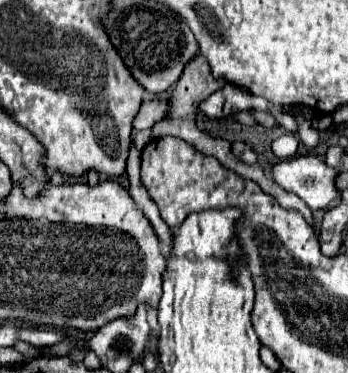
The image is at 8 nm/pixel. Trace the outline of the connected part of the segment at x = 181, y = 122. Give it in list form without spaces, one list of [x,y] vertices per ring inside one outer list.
[[[196,54],[188,64],[186,64],[186,70],[182,72],[182,76],[178,78],[174,90],[168,94],[168,112],[162,120],[158,120],[154,126],[152,126],[152,136],[154,138],[160,138],[160,136],[178,136],[178,138],[184,138],[188,144],[192,144],[196,150],[200,150],[202,154],[210,154],[214,158],[220,160],[222,166],[234,170],[238,176],[242,178],[248,178],[248,180],[254,180],[256,184],[260,184],[260,188],[270,194],[272,198],[276,198],[284,208],[296,208],[310,226],[314,226],[314,218],[312,218],[312,210],[296,196],[296,194],[288,194],[286,190],[278,188],[276,182],[270,182],[268,176],[264,176],[262,168],[256,168],[256,164],[244,164],[244,162],[238,162],[232,154],[230,154],[230,142],[224,142],[224,140],[216,140],[216,138],[208,138],[206,134],[202,134],[196,126],[196,112],[200,108],[200,102],[206,100],[212,92],[216,92],[218,88],[222,88],[226,84],[224,78],[212,78],[212,72],[210,72],[210,66],[206,62],[206,58],[202,58],[202,54]]]

